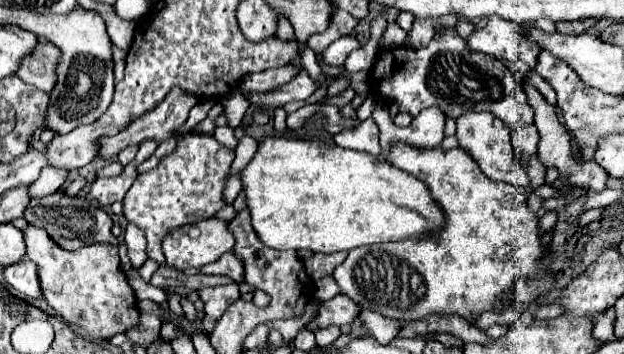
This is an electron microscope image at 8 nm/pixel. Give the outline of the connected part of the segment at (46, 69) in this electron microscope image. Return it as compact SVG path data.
M39 38L39 46L35 46L35 54L27 54L19 64L19 78L27 84L43 92L51 92L55 88L55 66L59 60L59 50L51 46L51 42Z

